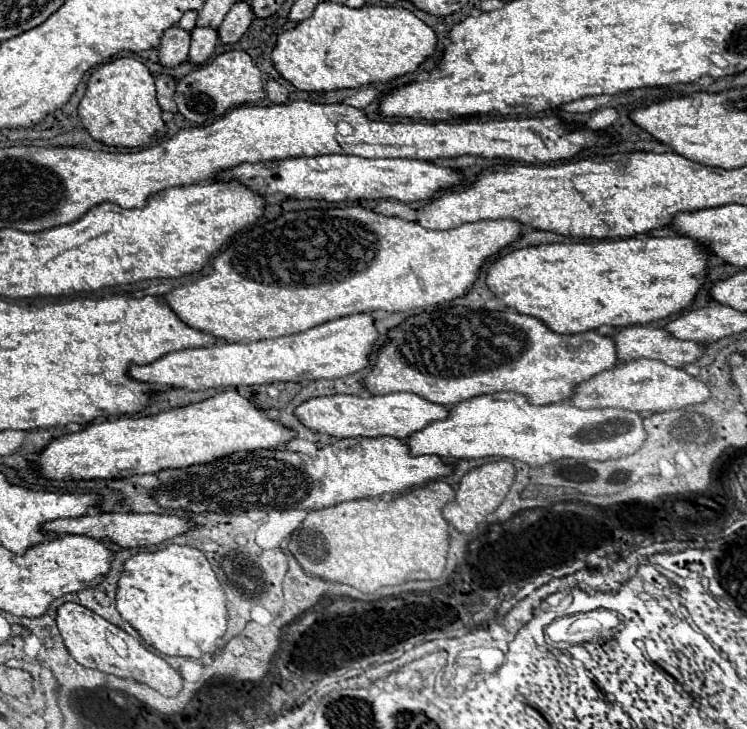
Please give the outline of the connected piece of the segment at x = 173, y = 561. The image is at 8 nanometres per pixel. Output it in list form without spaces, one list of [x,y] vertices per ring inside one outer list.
[[[168,545],[156,553],[136,553],[126,559],[116,589],[116,609],[140,637],[162,655],[180,655],[200,659],[204,653],[216,651],[216,641],[226,633],[228,611],[224,603],[224,589],[216,579],[208,559],[202,551],[188,545]]]

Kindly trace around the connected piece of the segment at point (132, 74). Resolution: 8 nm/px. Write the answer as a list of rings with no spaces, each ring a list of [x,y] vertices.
[[[118,57],[92,71],[86,93],[78,105],[78,115],[90,135],[106,145],[144,147],[166,135],[166,125],[160,117],[162,109],[156,101],[154,77],[148,67],[134,57]]]

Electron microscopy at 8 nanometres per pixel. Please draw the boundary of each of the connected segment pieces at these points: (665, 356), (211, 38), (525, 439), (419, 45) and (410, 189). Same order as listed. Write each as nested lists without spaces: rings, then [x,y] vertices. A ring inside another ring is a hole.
[[[648,325],[624,327],[612,335],[612,341],[616,345],[616,357],[622,363],[644,357],[672,367],[684,367],[702,355],[700,343],[672,339],[664,329]]]
[[[194,27],[190,31],[190,35],[192,35],[192,47],[188,53],[190,63],[194,63],[194,65],[204,63],[212,55],[212,51],[218,43],[218,31],[212,27]]]
[[[492,393],[478,395],[466,401],[460,401],[448,409],[448,417],[430,423],[428,427],[412,433],[406,439],[410,455],[438,455],[446,459],[482,459],[482,457],[508,457],[518,459],[530,467],[544,467],[552,461],[574,457],[574,459],[618,459],[634,453],[646,439],[642,417],[626,409],[578,409],[568,401],[550,403],[550,405],[530,405],[522,395],[516,393]]]
[[[324,1],[316,7],[314,15],[300,21],[294,29],[282,31],[272,49],[272,65],[274,69],[290,81],[300,91],[334,91],[337,89],[356,89],[368,83],[386,83],[394,77],[416,71],[416,67],[432,55],[436,49],[434,31],[422,23],[412,11],[404,7],[380,7],[366,5],[360,9],[352,9],[348,5]]]
[[[322,155],[294,157],[270,163],[242,163],[232,169],[222,169],[216,181],[238,181],[250,187],[256,195],[268,197],[282,193],[292,199],[324,199],[328,203],[362,201],[362,199],[396,199],[402,203],[430,199],[438,189],[460,183],[460,175],[448,167],[436,167],[430,161],[418,159],[364,159],[356,155]]]

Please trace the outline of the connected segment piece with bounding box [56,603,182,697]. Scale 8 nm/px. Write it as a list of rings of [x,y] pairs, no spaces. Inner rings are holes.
[[[64,603],[56,611],[56,623],[60,629],[60,635],[66,643],[66,649],[70,655],[84,667],[100,669],[104,673],[112,673],[124,679],[134,679],[140,683],[150,685],[152,689],[160,691],[162,695],[178,695],[182,689],[182,677],[176,669],[172,669],[158,653],[146,649],[138,639],[128,635],[124,629],[108,623],[94,611],[88,611],[86,607],[78,603]]]

